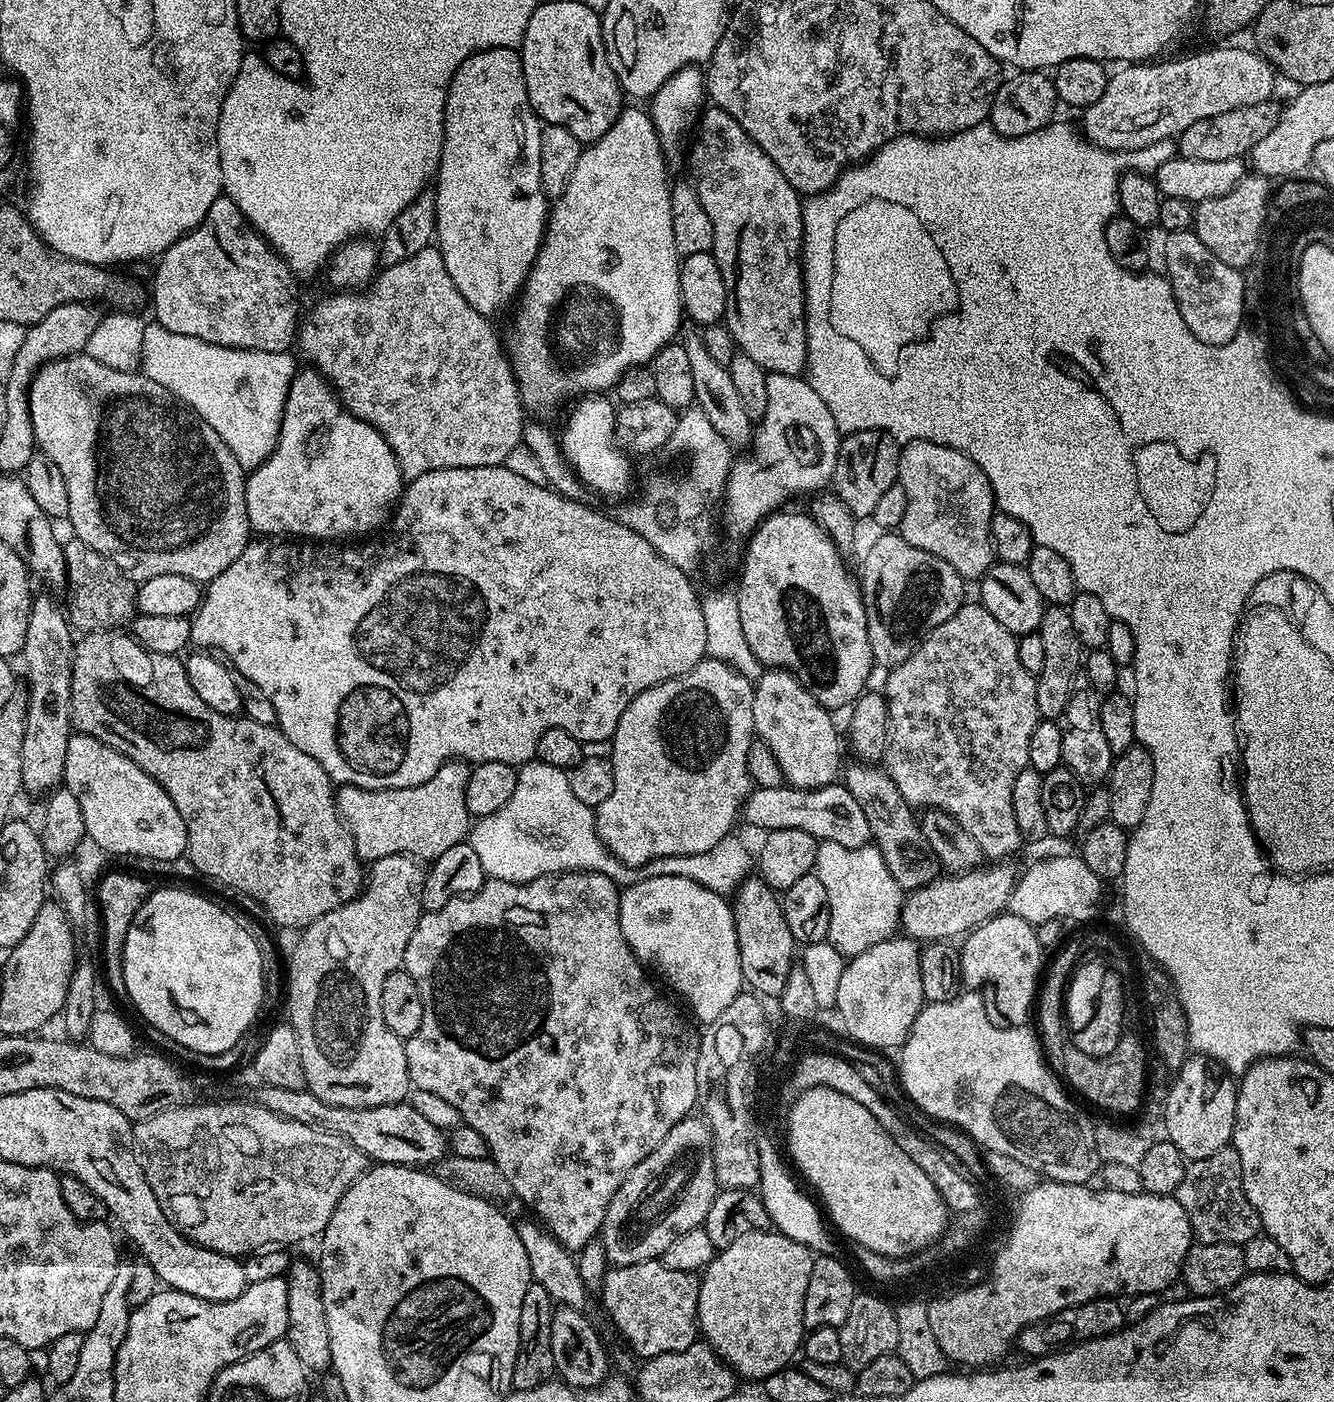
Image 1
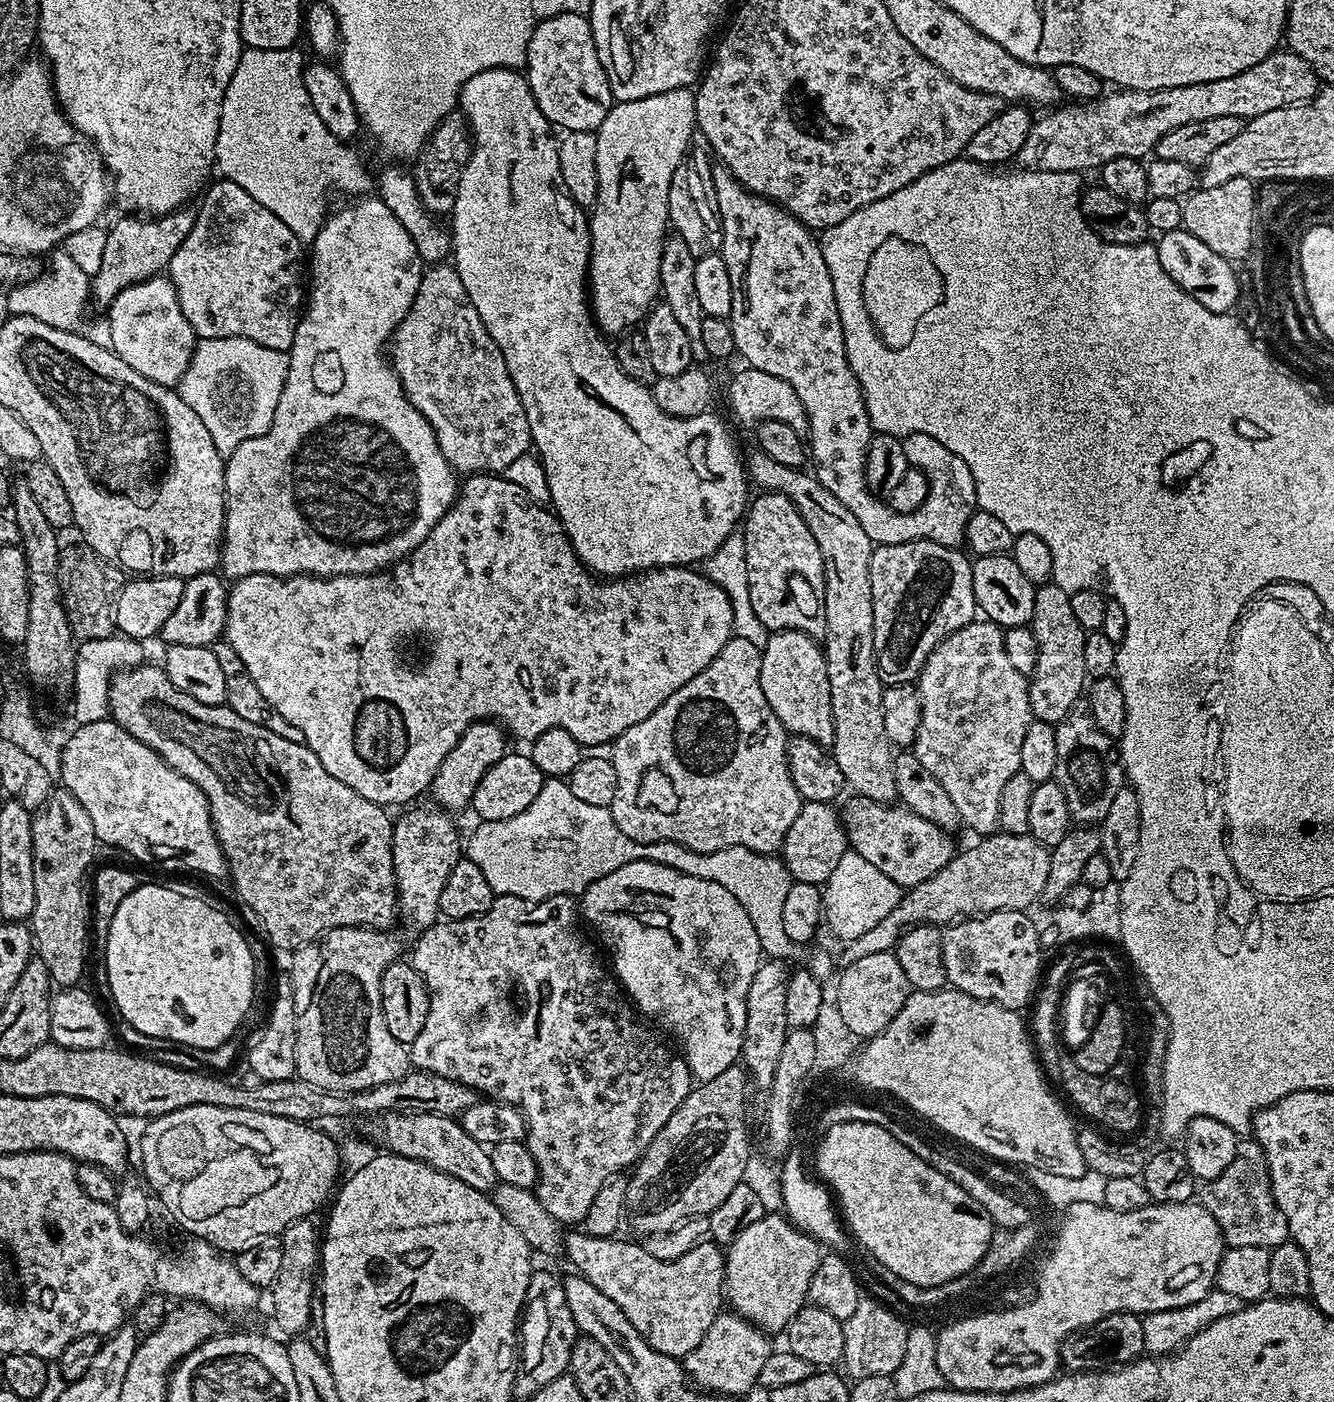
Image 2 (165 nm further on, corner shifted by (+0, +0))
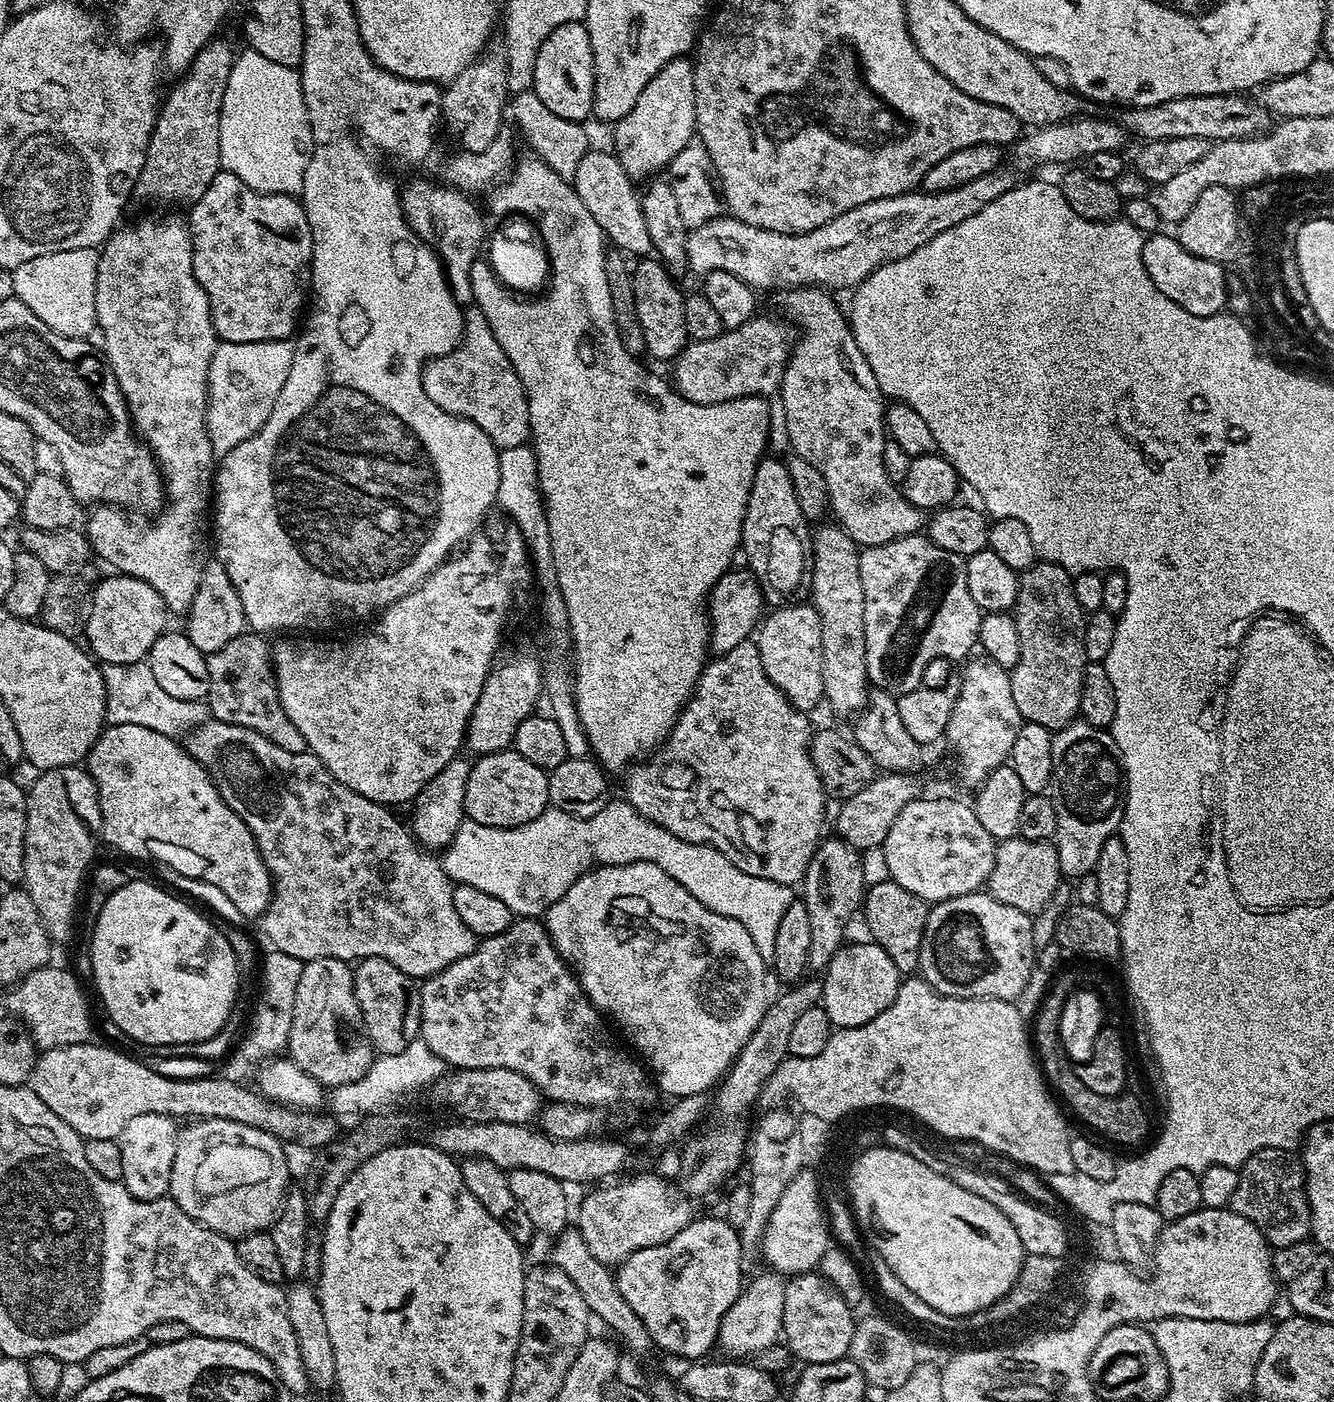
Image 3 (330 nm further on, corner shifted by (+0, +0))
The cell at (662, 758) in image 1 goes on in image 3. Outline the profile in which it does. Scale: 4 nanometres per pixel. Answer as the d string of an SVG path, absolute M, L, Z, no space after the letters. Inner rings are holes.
M751 639L743 640L741 644L734 646L734 650L717 655L705 663L704 673L700 675L700 681L692 691L688 703L681 708L680 717L677 718L668 739L660 745L655 754L649 755L643 762L633 763L627 769L623 777L625 778L623 799L642 818L662 826L662 830L670 830L670 834L691 844L710 845L714 850L721 852L730 863L738 866L738 870L754 878L779 884L799 885L807 874L808 867L812 865L812 855L822 843L820 831L824 828L824 803L826 803L824 787L818 778L818 770L814 770L814 762L808 753L808 744L812 740L814 731L813 725L808 725L808 719L805 713L792 706L782 694L782 690L774 686L774 682L770 682L766 670L762 670L762 658L756 643Z

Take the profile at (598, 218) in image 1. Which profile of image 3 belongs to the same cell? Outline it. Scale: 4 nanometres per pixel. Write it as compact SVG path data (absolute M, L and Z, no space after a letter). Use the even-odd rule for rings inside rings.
M688 58L671 60L661 72L650 78L646 90L638 94L638 102L634 102L630 114L615 121L614 155L628 176L652 178L663 173L674 154L678 154L678 150L682 150L694 138L696 107L692 65L693 61Z

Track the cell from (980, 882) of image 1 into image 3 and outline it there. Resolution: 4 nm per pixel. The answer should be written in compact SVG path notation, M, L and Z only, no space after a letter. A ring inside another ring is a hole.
M1019 838L997 843L994 870L990 874L986 888L998 902L1035 914L1049 907L1051 898L1061 883L1060 859L1055 843L1047 840L1030 842Z

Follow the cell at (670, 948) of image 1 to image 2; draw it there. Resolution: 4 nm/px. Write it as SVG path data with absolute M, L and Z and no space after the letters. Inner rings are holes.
M635 860L626 862L626 866L618 866L618 870L610 870L610 874L598 878L590 887L585 888L579 897L578 908L587 927L589 929L592 927L600 935L601 942L608 947L608 952L612 955L611 971L628 999L638 1009L639 1015L649 1021L657 1020L666 1031L673 1032L680 1039L680 1044L684 1047L682 1049L683 1058L697 1081L703 1082L710 1078L718 1078L722 1070L733 1067L741 1059L740 1051L746 1030L746 994L750 994L750 982L754 982L754 974L758 974L760 969L762 953L758 930L754 930L754 922L750 922L750 914L746 914L738 898L730 894L729 888L718 886L718 882L694 878L691 872L679 872L665 864L655 864L649 860Z

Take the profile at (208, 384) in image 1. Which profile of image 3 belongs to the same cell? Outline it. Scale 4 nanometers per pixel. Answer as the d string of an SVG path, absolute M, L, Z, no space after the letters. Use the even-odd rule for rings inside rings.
M291 339L241 344L217 343L208 371L206 430L213 457L223 458L242 442L262 430L294 362L295 343Z

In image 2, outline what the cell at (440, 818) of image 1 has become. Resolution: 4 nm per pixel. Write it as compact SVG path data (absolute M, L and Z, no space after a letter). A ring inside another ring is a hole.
M479 720L476 724L471 724L464 731L462 738L446 754L442 766L438 766L438 774L432 780L430 796L433 796L435 803L449 814L457 814L463 808L467 809L474 798L474 790L478 790L478 782L482 782L482 774L494 766L509 751L510 745L504 741L506 732L499 723L492 720Z

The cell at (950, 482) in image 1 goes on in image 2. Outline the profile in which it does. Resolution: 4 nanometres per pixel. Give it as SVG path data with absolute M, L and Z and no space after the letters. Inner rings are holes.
M713 167L712 185L722 226L722 242L718 255L726 262L726 271L730 273L730 286L734 290L730 323L736 351L739 359L745 360L743 363L747 367L757 368L766 374L784 379L798 394L808 415L806 440L810 445L810 464L816 467L816 480L822 482L822 486L826 486L826 490L830 490L830 494L834 494L834 498L838 498L838 502L842 502L842 506L846 506L846 510L850 510L854 518L858 518L862 530L866 530L866 538L870 538L873 545L929 540L947 548L960 548L964 544L966 522L978 508L974 474L970 474L970 466L966 466L966 462L962 462L958 454L946 450L946 446L942 446L938 438L930 438L930 434L921 432L911 432L903 437L904 453L909 465L922 470L928 483L926 502L922 502L918 510L910 514L898 514L877 493L861 486L864 484L863 455L866 446L864 438L858 435L860 430L857 420L860 408L857 403L848 404L840 412L840 400L850 399L852 392L854 396L856 379L848 368L842 324L834 298L834 282L830 278L830 270L826 266L819 239L785 208L779 208L772 201L755 196L747 188L743 188L727 168Z

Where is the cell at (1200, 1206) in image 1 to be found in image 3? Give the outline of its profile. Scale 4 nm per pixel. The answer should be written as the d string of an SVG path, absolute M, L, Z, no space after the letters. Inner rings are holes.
M1282 1148L1258 1150L1246 1158L1238 1171L1238 1187L1230 1205L1233 1212L1242 1214L1260 1232L1273 1249L1289 1248L1309 1239L1312 1219L1304 1193L1304 1170L1288 1157Z

